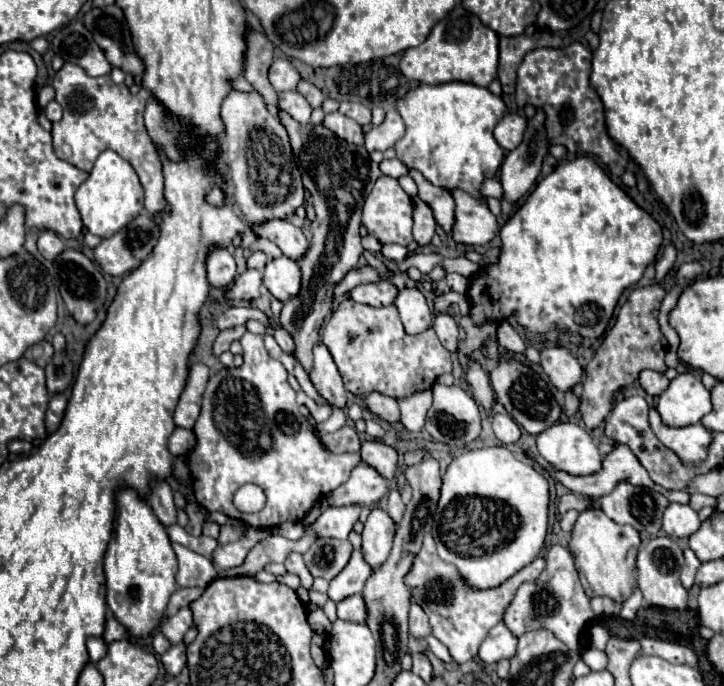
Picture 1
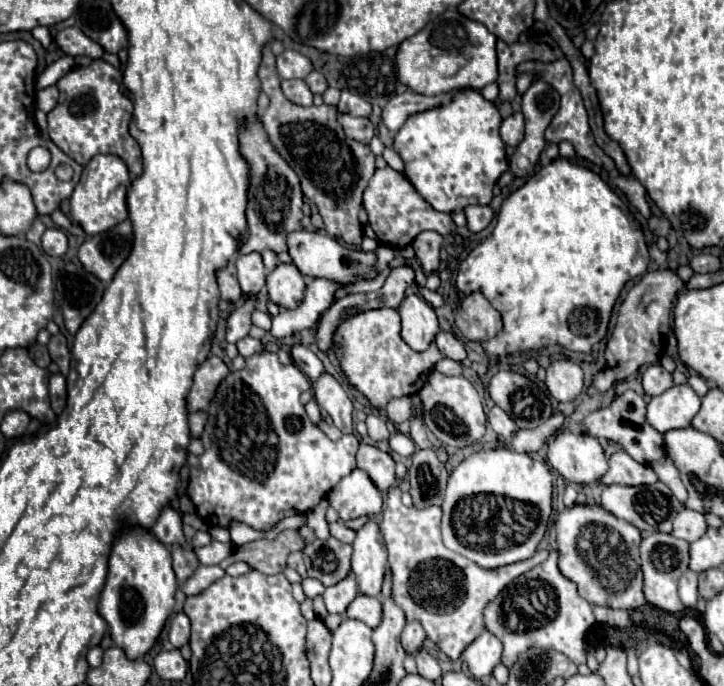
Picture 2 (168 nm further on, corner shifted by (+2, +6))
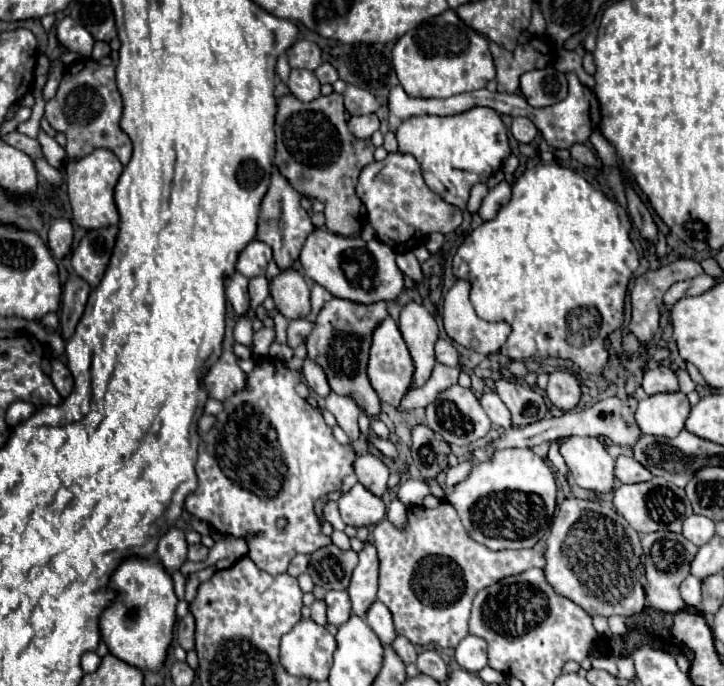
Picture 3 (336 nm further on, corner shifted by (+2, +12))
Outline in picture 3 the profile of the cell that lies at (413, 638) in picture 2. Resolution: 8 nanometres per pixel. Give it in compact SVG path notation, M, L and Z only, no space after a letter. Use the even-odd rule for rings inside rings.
M397 636L393 642L393 650L397 652L397 656L403 660L403 664L413 664L417 660L417 650L415 646L405 638L405 636Z

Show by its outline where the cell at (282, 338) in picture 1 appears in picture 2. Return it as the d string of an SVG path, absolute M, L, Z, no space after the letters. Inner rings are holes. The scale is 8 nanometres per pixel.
M293 344L291 346L291 358L293 358L293 364L309 378L309 380L315 380L321 372L323 372L323 364L321 360L303 344Z

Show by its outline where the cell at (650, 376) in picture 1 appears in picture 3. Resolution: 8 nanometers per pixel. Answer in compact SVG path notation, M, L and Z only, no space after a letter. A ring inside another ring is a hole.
M653 366L643 374L643 390L653 396L659 392L677 392L679 382L671 368L665 366Z

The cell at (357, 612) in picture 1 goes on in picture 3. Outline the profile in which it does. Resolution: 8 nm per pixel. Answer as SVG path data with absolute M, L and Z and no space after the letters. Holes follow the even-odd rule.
M379 600L367 610L367 616L365 616L365 622L373 628L373 632L379 636L379 640L383 644L391 644L397 636L395 628L393 628L393 618L391 618L391 612L389 608L385 608L385 604L381 604Z

